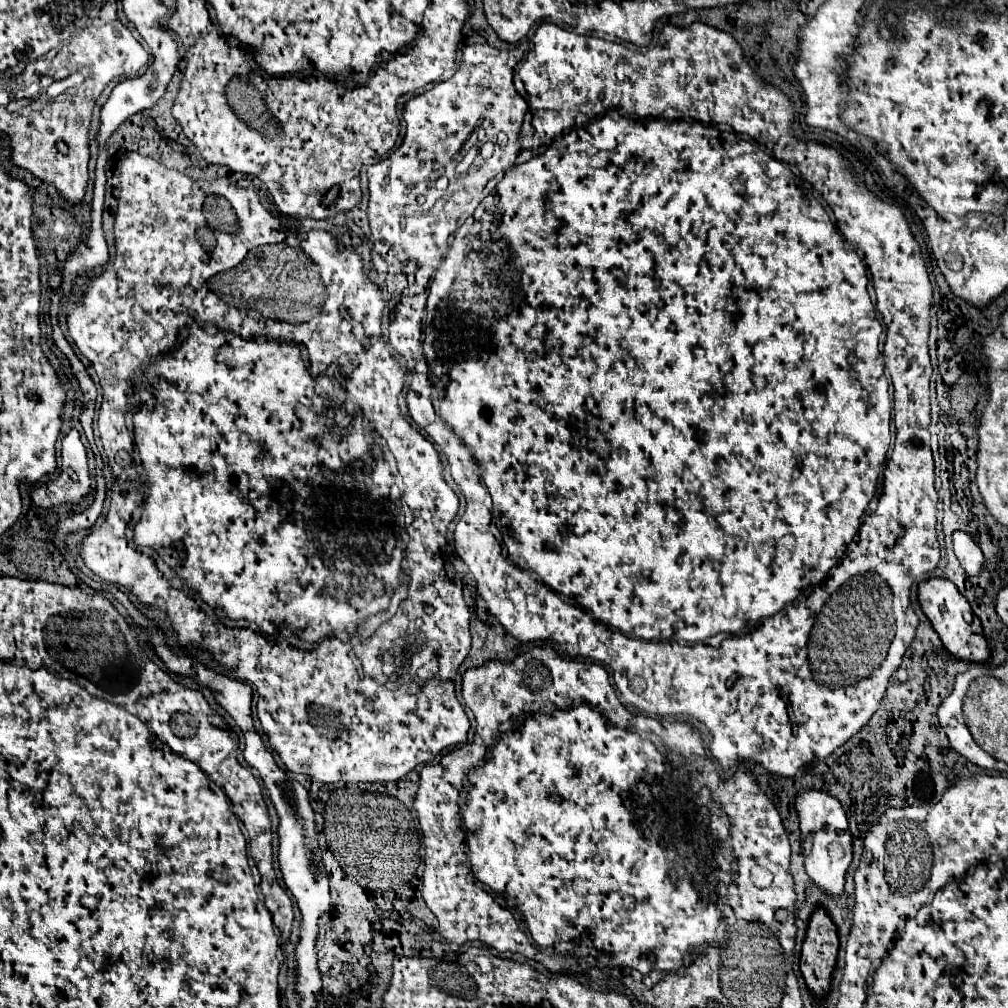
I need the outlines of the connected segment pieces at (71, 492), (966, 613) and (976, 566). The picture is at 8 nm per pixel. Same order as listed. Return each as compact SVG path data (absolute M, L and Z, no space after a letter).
M72 429L62 439L62 465L60 465L58 477L46 485L38 485L30 495L32 495L32 501L44 509L56 509L60 505L80 505L84 501L84 497L90 493L90 485L92 485L92 479L90 479L90 471L88 471L86 447L80 441L80 433L76 429Z
M928 579L928 581L920 583L918 599L920 599L922 611L930 619L932 627L936 629L936 633L940 635L944 647L948 649L948 653L952 657L962 659L962 661L974 661L974 663L982 663L992 657L992 651L984 637L980 619L976 619L968 601L964 599L964 595L960 595L960 591L956 589L954 583L948 583L946 579Z
M956 531L952 535L952 541L954 541L954 553L962 565L962 569L970 575L970 577L976 577L980 575L982 567L984 567L984 555L980 551L980 547L972 541L972 537L968 537L966 533L962 531Z

